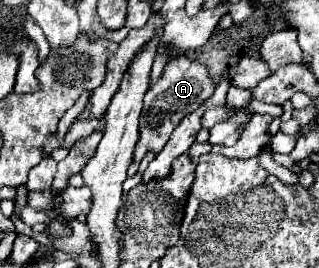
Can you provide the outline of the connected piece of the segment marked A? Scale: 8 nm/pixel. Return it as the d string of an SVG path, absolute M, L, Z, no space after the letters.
M173 56L167 62L161 80L153 88L147 90L145 100L143 100L143 112L139 118L139 142L135 146L133 162L129 166L131 176L139 170L139 164L149 150L159 154L165 148L167 140L171 138L171 134L177 128L177 124L181 122L181 118L185 114L189 114L191 110L195 110L205 98L209 98L213 94L213 90L215 90L215 84L209 78L207 68L203 64L193 62L187 56Z

